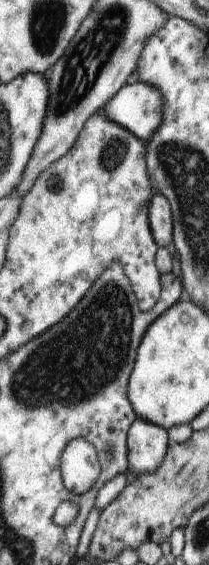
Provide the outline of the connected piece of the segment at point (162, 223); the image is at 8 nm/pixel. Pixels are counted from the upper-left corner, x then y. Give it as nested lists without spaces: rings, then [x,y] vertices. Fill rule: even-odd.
[[[153,193],[147,204],[147,217],[154,242],[158,247],[166,249],[172,240],[171,210],[166,197]]]

